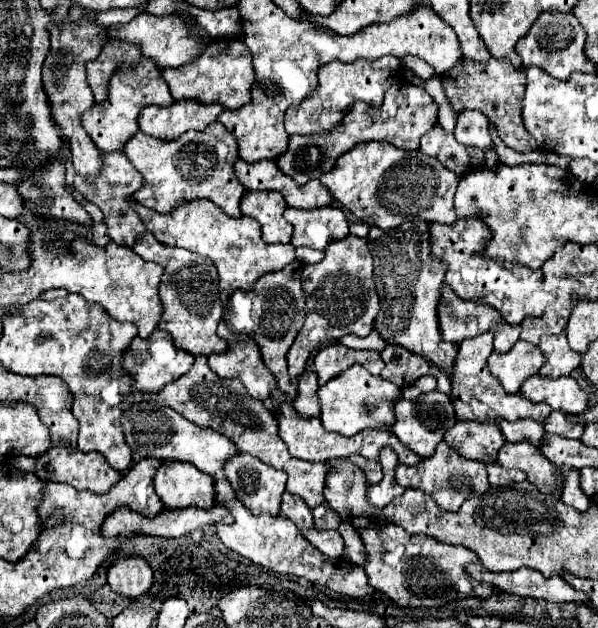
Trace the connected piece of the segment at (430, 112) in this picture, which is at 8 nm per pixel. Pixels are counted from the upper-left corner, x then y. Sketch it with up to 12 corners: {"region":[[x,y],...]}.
{"region":[[411,83],[357,101],[337,129],[293,135],[275,159],[303,185],[363,141],[419,149],[437,103]]}

